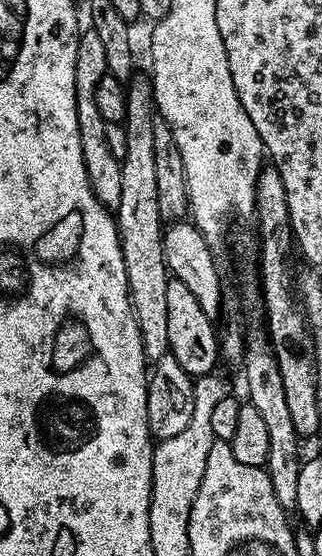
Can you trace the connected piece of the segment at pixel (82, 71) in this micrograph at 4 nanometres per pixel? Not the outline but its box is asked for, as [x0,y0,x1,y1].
[74,27,122,211]

